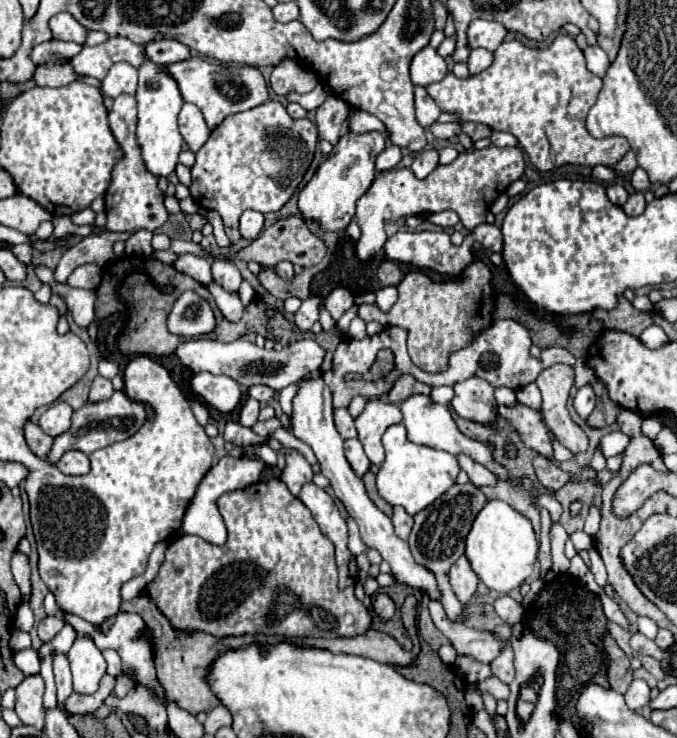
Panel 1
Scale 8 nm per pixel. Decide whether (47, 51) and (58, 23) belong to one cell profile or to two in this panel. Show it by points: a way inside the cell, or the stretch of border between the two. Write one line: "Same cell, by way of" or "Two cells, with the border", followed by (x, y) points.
Two cells, with the border (52, 38), (61, 41), (74, 41), (75, 43), (80, 43), (81, 45), (84, 45)

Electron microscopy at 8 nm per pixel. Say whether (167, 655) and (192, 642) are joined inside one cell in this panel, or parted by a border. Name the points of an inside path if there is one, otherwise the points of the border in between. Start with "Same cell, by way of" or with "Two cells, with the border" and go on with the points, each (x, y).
Same cell, by way of (179, 651)

